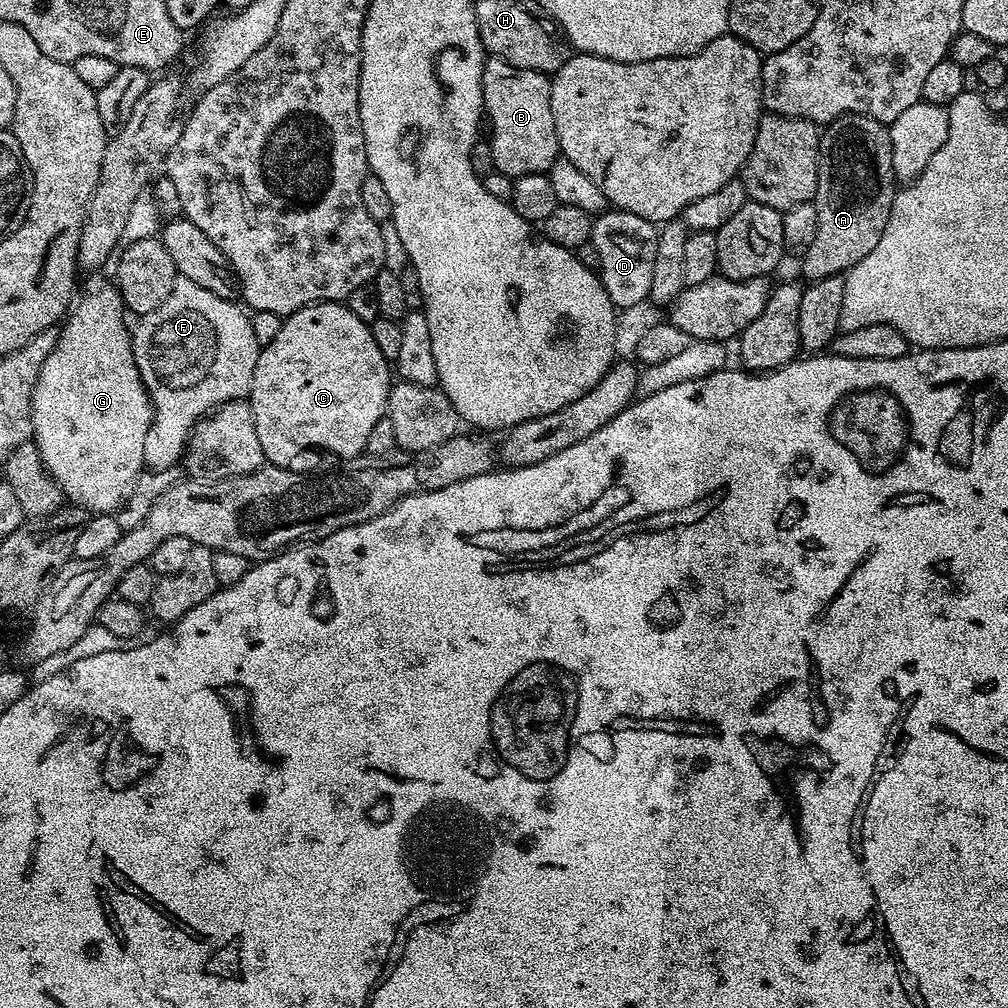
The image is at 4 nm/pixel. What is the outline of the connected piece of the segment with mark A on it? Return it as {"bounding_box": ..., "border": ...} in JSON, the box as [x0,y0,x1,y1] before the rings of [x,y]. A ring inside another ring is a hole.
{"bounding_box":[800,112,898,281],"border":[[[853,112],[831,120],[820,137],[818,186],[814,201],[818,214],[818,234],[814,234],[814,242],[810,242],[810,246],[802,253],[801,260],[804,261],[800,264],[800,272],[805,276],[805,281],[841,275],[862,262],[862,258],[866,258],[866,254],[878,246],[878,238],[882,238],[882,230],[886,230],[897,191],[898,181],[894,174],[888,128],[874,118]]]}

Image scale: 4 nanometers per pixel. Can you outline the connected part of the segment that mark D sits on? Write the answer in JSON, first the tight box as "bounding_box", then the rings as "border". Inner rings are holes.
{"bounding_box":[590,210,658,309],"border":[[[605,210],[592,221],[590,243],[598,250],[598,275],[610,302],[617,309],[636,308],[645,303],[650,294],[650,278],[654,278],[654,250],[658,242],[658,228],[638,214]]]}

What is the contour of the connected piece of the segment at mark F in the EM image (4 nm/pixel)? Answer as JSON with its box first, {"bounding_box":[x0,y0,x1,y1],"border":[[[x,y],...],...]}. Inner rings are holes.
{"bounding_box":[131,275,262,470],"border":[[[177,275],[166,302],[135,322],[131,329],[134,362],[152,400],[152,425],[146,430],[144,463],[152,470],[169,468],[181,463],[197,424],[223,404],[245,399],[251,393],[254,366],[258,366],[262,346],[258,338],[254,338],[251,315],[236,300],[218,298],[218,294],[210,294],[210,290],[182,275]]]}

